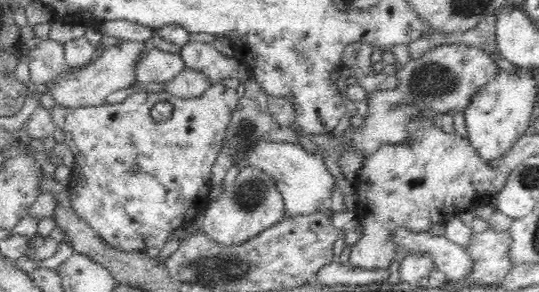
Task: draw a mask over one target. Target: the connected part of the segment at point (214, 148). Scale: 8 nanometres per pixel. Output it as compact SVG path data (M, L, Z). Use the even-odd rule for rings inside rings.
M223 83L214 84L214 86L201 96L201 99L185 99L173 96L167 91L163 92L145 92L135 91L132 96L129 96L121 104L108 104L104 103L99 106L89 106L85 108L73 107L67 110L67 124L64 128L65 144L68 145L70 150L75 156L75 166L71 169L71 174L67 183L70 205L74 210L74 214L85 222L90 228L93 228L107 244L113 248L120 250L122 253L145 252L147 248L159 248L163 250L167 241L178 230L179 227L183 228L186 224L193 223L195 218L199 215L201 210L206 208L209 203L209 193L211 190L211 174L213 174L213 164L217 162L217 154L221 154L223 146L225 146L225 132L229 125L233 112L240 104L237 90L227 88ZM160 102L169 102L173 105L174 109L171 118L167 121L156 122L151 116L151 109Z

